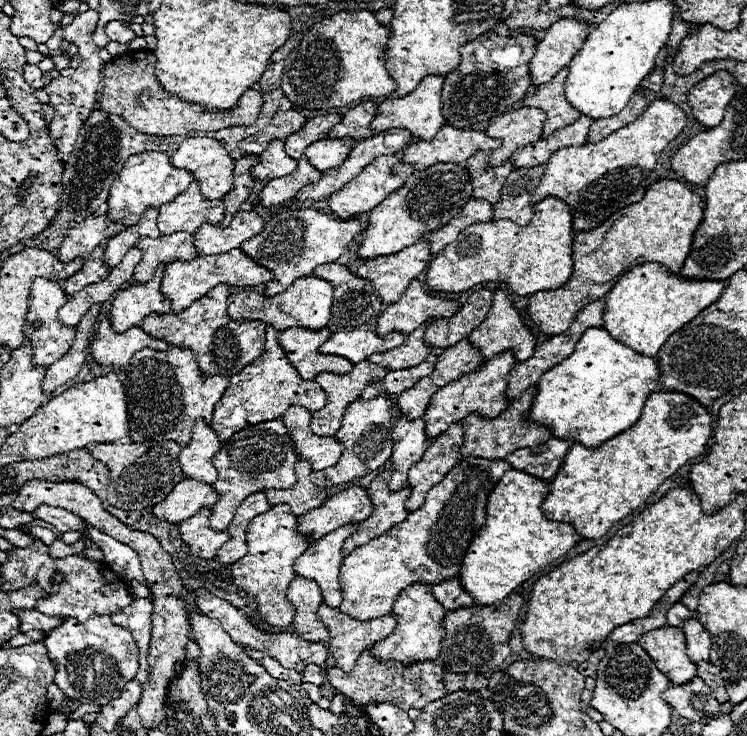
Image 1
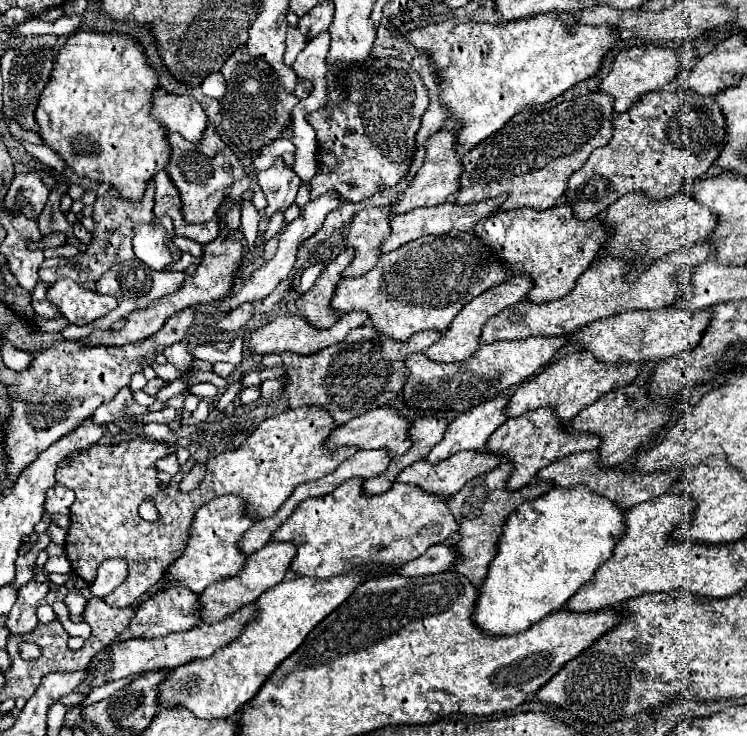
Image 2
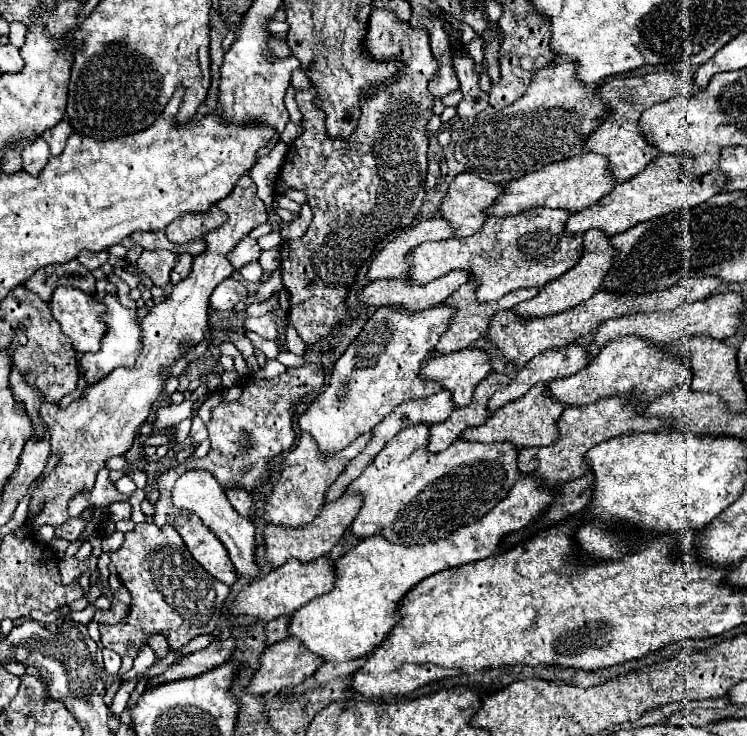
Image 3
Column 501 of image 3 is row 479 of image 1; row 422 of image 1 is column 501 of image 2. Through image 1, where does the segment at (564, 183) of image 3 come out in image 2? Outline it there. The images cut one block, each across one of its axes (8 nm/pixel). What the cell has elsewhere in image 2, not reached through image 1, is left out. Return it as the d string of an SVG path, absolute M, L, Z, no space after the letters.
M496 196L496 198L488 198L488 200L482 200L482 202L474 202L474 204L452 204L452 202L444 202L440 206L432 206L432 208L416 208L408 214L398 214L394 220L392 220L392 234L388 236L388 240L384 240L384 252L390 252L390 250L398 250L400 246L404 246L406 242L410 240L416 240L416 238L422 238L422 236L430 236L430 234L448 234L448 232L470 232L474 230L474 226L494 214L502 202L506 200L506 196Z

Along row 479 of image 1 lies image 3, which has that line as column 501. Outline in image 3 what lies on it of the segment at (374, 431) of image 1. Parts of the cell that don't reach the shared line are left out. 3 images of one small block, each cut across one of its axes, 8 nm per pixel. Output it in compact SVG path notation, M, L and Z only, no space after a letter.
M702 276L702 278L684 278L672 288L666 288L662 292L642 294L642 296L616 296L616 294L610 294L610 292L596 292L594 296L590 296L588 300L584 300L582 304L578 304L578 306L574 306L566 312L546 316L546 318L534 318L534 320L520 320L510 310L504 310L504 312L498 312L490 320L488 332L484 334L484 338L490 344L494 344L494 348L504 356L504 360L508 364L514 364L514 366L522 368L540 352L558 350L562 346L576 344L580 340L584 344L588 344L592 334L598 330L598 326L602 322L606 322L608 318L626 316L626 314L640 314L640 312L666 312L666 310L672 310L678 304L688 302L688 300L704 300L718 286L720 286L718 278Z

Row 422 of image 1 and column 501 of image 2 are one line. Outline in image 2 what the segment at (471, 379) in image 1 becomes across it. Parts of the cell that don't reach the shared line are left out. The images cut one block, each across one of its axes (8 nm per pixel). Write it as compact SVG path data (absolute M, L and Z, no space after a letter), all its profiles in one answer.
M538 408L534 412L526 412L518 418L510 418L508 422L504 422L488 440L486 448L488 452L500 452L502 456L506 456L508 460L512 460L516 464L516 468L512 470L512 476L508 480L508 488L516 490L522 488L526 484L530 484L536 474L540 472L540 468L552 464L558 458L564 458L568 454L574 452L582 452L582 450L594 450L600 446L600 436L596 434L584 434L584 432L566 432L566 424L560 424L554 408Z

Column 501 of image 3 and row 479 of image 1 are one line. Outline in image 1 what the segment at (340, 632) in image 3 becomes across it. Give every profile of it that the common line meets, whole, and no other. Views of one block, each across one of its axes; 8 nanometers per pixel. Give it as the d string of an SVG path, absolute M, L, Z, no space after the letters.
M508 470L488 498L486 526L474 536L468 556L462 562L462 586L478 604L496 604L512 594L522 582L532 578L556 558L568 554L582 536L566 522L548 520L542 512L542 502L550 494L550 482L540 480L522 470Z

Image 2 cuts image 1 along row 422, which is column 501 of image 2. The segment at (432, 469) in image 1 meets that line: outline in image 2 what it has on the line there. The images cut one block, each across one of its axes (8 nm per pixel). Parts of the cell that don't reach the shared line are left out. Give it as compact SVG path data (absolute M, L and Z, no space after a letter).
M462 450L438 464L430 464L428 460L418 460L414 462L412 466L404 468L400 472L400 476L396 478L396 482L410 482L410 484L416 484L420 488L424 488L426 492L434 492L434 494L454 494L458 492L466 482L470 482L472 478L480 476L480 474L486 474L490 470L494 470L498 464L502 462L502 456L496 454L496 452L480 452L480 450Z

